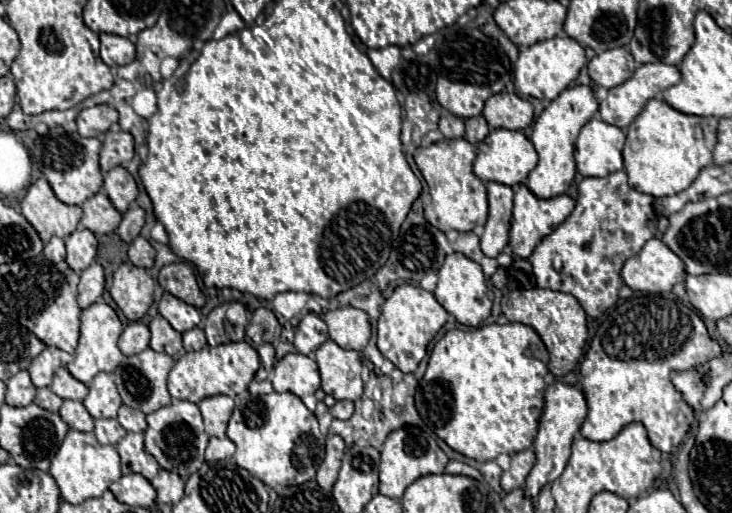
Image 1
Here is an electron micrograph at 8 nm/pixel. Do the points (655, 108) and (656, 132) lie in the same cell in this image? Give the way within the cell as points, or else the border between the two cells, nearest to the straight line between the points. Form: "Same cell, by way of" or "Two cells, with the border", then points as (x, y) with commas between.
Same cell, by way of (657, 120)

